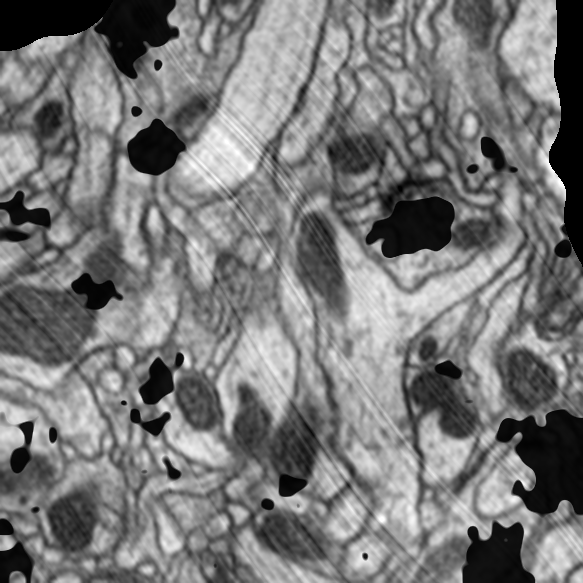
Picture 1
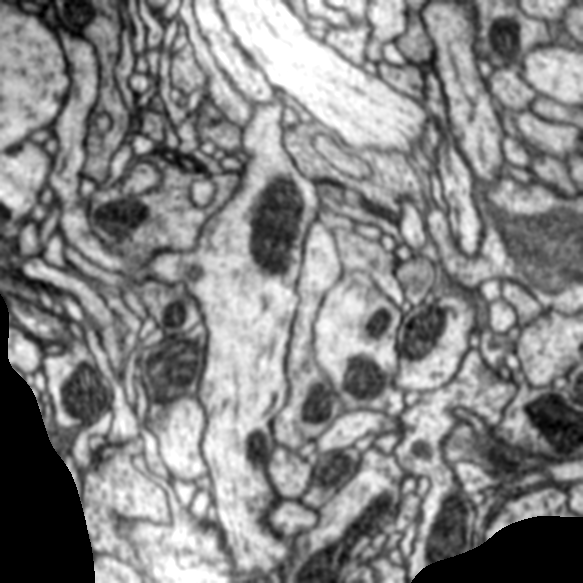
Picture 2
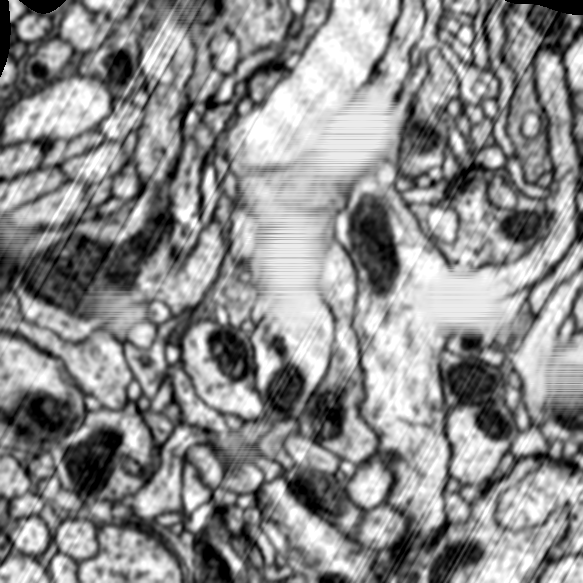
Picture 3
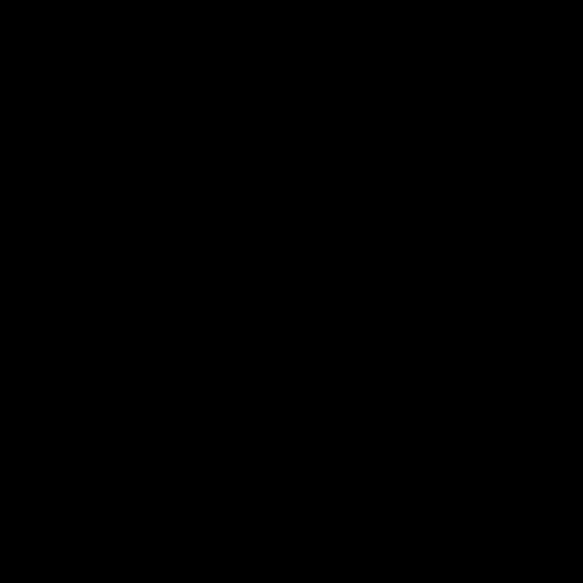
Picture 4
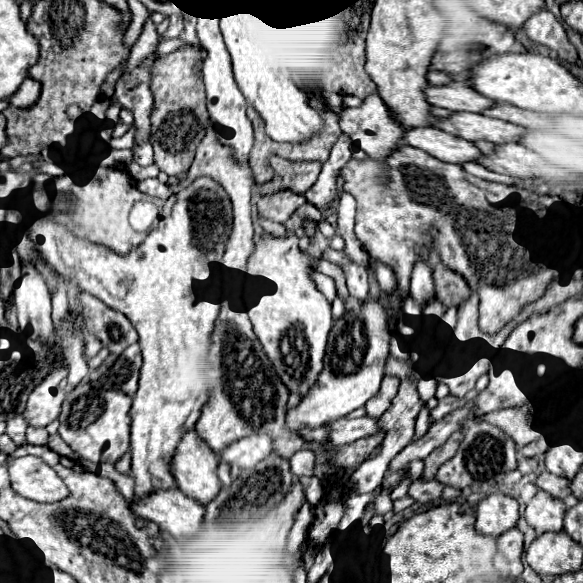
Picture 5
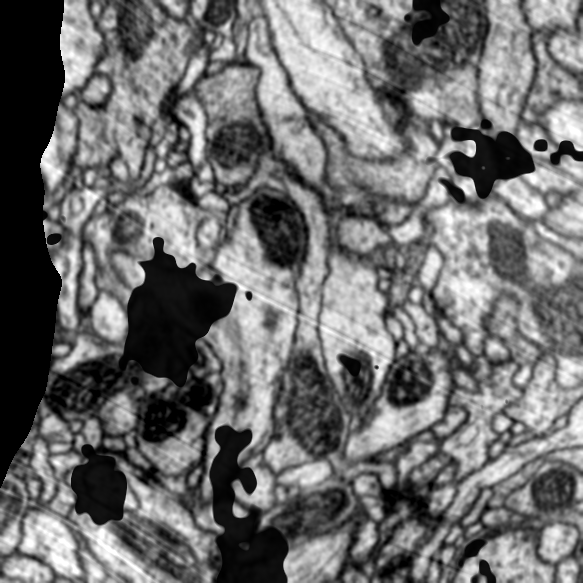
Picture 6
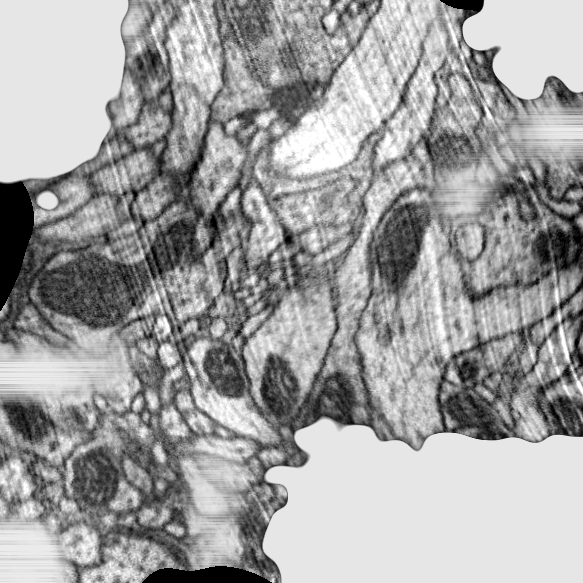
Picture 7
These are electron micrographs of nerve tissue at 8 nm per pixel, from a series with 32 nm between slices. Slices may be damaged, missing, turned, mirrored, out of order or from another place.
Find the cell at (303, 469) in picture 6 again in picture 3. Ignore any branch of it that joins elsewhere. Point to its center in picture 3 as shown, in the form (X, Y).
(306, 454)

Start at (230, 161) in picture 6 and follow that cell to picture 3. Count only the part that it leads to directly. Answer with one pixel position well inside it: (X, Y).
(424, 137)

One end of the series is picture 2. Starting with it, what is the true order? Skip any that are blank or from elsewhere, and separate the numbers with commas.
2, 3, 1, 7, 5, 6

